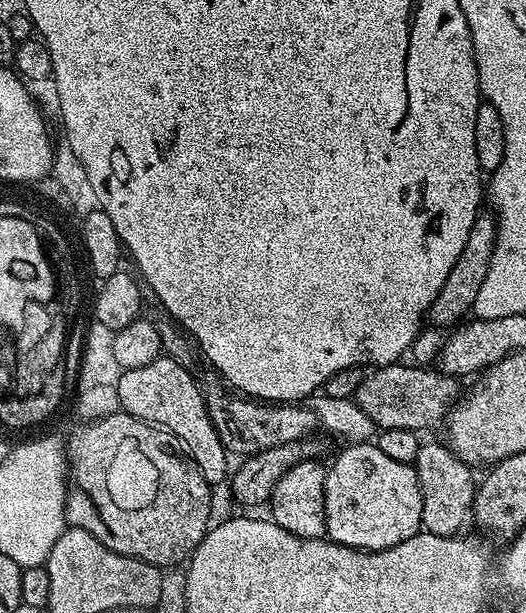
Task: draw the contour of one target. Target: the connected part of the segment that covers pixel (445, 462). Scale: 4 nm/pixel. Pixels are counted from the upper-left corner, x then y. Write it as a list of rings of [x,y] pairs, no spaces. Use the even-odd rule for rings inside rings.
[[[423,442],[416,461],[412,464],[418,474],[422,490],[422,531],[428,535],[458,535],[461,527],[471,522],[474,510],[476,478],[471,464],[456,457],[454,450],[445,442]]]

